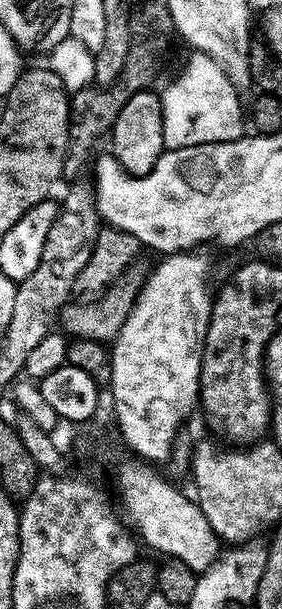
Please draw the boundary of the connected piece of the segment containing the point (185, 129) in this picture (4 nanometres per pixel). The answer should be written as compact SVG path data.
M196 51L188 54L185 70L166 87L160 90L165 128L165 148L186 149L188 145L234 141L242 136L241 97L238 86L234 85L219 67L215 59Z

